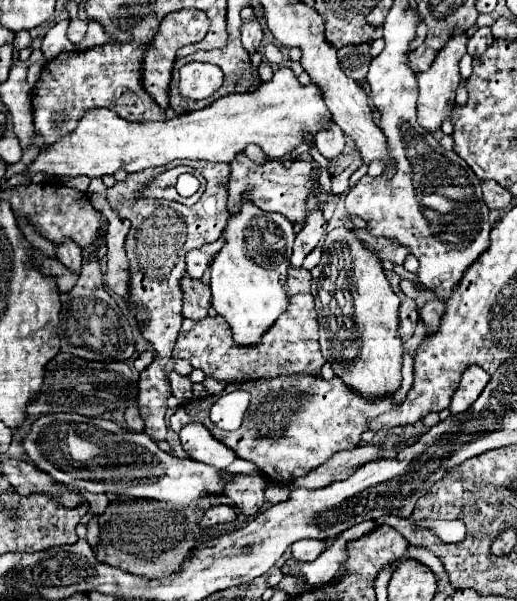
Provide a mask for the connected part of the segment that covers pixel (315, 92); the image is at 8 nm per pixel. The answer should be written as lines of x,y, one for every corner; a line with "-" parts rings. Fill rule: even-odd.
277,69
271,81
261,83
251,93
231,93
219,97
199,111
187,111
169,121
129,123
119,119
119,115
111,109
87,109
77,121
75,131
61,137
57,143
43,147
37,159
27,167
27,173
101,177
115,173
117,169
135,173
149,167
169,165
175,159
231,163
249,143
259,145
269,159
281,159
301,143
311,145
309,137
315,137
329,125
331,113
323,101
321,89
315,83
301,85
291,69

